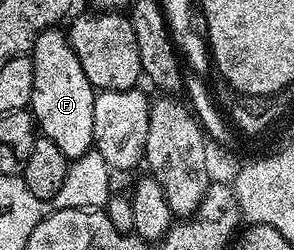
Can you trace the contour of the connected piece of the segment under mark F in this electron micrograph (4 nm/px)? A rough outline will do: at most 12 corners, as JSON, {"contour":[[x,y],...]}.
{"contour":[[67,35],[34,42],[30,111],[69,161],[93,151],[97,89]]}

